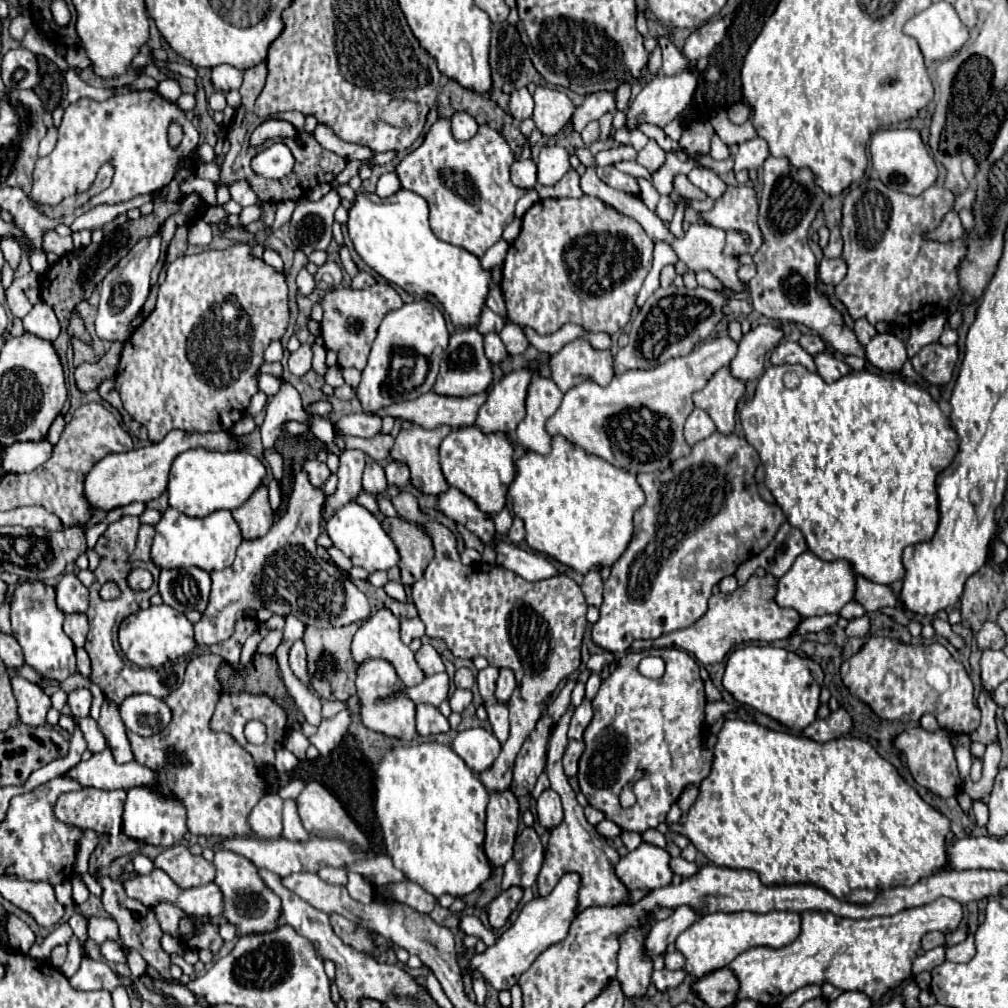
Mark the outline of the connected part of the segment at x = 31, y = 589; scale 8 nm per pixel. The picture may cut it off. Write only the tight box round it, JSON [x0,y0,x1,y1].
[11,583,75,681]

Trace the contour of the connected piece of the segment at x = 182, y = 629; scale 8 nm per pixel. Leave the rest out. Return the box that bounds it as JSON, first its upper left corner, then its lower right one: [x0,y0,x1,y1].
[119,605,195,667]

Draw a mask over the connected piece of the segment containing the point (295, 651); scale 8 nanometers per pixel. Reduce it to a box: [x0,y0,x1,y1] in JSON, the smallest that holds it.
[289,639,309,685]

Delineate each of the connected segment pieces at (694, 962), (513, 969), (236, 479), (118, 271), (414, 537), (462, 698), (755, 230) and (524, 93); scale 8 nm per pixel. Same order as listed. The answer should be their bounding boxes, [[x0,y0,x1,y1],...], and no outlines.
[[675,911,801,979],[465,873,579,991],[167,449,267,517],[97,233,161,341],[381,517,435,585],[451,689,473,713],[701,185,763,255],[509,89,533,121]]

